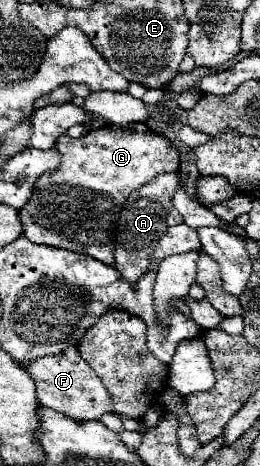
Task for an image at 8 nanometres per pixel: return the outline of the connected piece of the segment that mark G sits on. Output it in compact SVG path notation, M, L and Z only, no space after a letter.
M129 124L129 126L123 126L123 128L119 128L119 126L103 126L103 128L97 128L97 130L89 130L89 134L81 136L81 138L71 138L71 136L65 136L65 134L63 134L63 136L57 140L55 148L57 148L57 150L61 152L61 156L63 156L61 166L59 166L55 172L45 174L45 176L41 176L41 178L35 182L29 202L19 210L19 220L21 220L21 224L23 224L23 234L25 234L31 242L35 242L35 244L47 244L47 246L65 248L65 250L73 250L73 252L85 252L85 254L89 254L89 256L93 256L93 258L97 258L97 260L101 260L101 262L105 262L105 264L109 264L109 266L115 266L115 262L113 262L113 240L115 240L115 224L113 224L113 220L119 218L117 214L121 212L127 196L129 196L133 190L137 190L137 188L143 186L145 182L151 182L151 180L157 178L159 174L179 172L181 160L179 160L177 148L173 146L173 142L171 142L167 136L161 136L161 134L153 132L151 128L147 128L147 124Z

